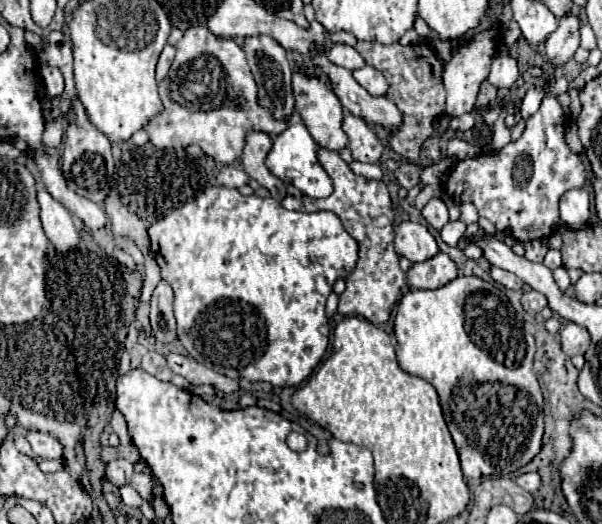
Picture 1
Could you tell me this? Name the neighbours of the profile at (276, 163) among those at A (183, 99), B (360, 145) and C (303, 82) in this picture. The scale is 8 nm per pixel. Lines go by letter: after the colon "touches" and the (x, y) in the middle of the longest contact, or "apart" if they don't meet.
A: touches (286, 128)
B: apart
C: touches (309, 131)

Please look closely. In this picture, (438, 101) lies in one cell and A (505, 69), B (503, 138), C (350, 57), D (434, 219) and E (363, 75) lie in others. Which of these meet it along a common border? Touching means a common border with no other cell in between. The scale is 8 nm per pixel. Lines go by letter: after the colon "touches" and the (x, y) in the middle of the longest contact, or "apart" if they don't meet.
A: apart
B: apart
C: touches (360, 55)
D: apart
E: touches (382, 75)

